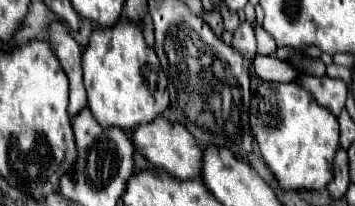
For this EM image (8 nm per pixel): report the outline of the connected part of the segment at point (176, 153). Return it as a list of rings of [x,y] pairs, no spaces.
[[[157,117],[151,123],[139,125],[131,133],[131,139],[137,151],[143,157],[147,157],[147,161],[155,165],[157,169],[167,169],[167,173],[177,179],[193,179],[201,175],[201,145],[197,145],[193,135],[185,127],[181,127],[177,121]]]

